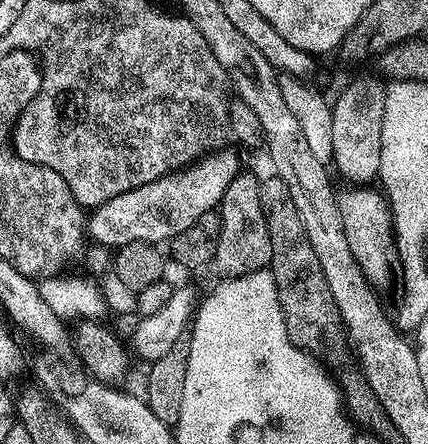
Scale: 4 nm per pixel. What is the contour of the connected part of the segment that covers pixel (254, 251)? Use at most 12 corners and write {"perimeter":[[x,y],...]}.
{"perimeter":[[239,172],[220,205],[213,265],[265,270],[272,240],[259,175]]}

